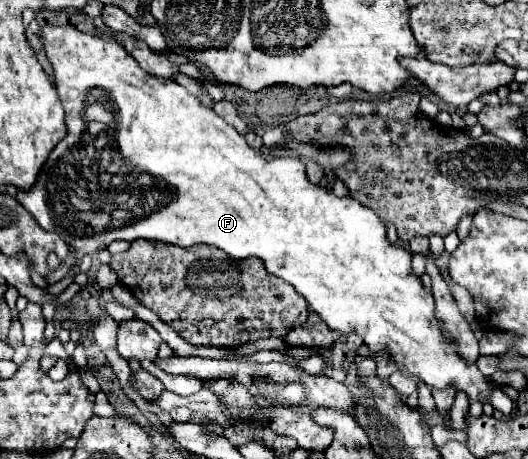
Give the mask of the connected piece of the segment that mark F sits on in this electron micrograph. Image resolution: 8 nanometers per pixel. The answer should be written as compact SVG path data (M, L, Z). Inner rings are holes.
M43 26L41 32L39 32L39 36L43 38L43 50L47 54L47 60L49 60L51 68L53 68L53 76L55 76L59 98L61 98L63 108L65 108L65 124L67 124L67 136L51 150L51 154L49 154L47 162L43 164L43 168L41 168L39 178L35 180L35 184L29 190L17 190L17 200L33 214L33 218L41 224L43 230L61 234L67 240L67 244L73 246L77 250L77 254L81 254L81 256L83 254L91 254L91 252L99 250L101 246L109 246L113 240L129 240L129 242L133 242L133 240L139 240L139 238L153 240L153 242L165 242L165 244L179 244L183 248L189 248L189 246L195 246L195 244L209 244L209 246L225 250L233 258L257 256L257 258L263 260L267 272L271 272L273 276L285 280L299 294L303 294L305 300L309 302L309 308L313 312L317 312L327 322L327 326L331 330L337 330L341 334L349 334L349 332L363 334L365 345L369 346L371 352L389 350L389 354L395 358L395 362L397 362L399 368L407 370L409 374L419 376L429 386L445 388L447 384L453 382L459 390L465 390L469 394L469 398L477 398L481 402L491 402L493 408L501 410L503 414L511 412L511 398L507 394L503 394L499 388L491 390L491 386L487 384L487 378L477 370L477 366L467 368L467 364L459 358L459 354L455 352L455 342L451 342L451 340L447 340L447 338L441 336L441 324L433 316L433 310L435 310L433 294L425 292L421 280L411 274L411 254L407 250L403 250L401 246L391 246L387 242L387 238L385 238L387 228L385 228L385 224L379 220L379 216L371 208L367 208L367 206L363 206L357 200L351 200L347 196L345 198L337 198L329 188L311 184L307 180L307 176L305 176L305 164L301 162L299 156L277 156L273 160L267 160L267 158L255 154L251 150L251 146L247 144L247 140L233 126L229 126L223 118L219 118L211 108L205 108L193 94L189 94L177 82L167 80L167 78L159 78L159 76L153 76L153 74L145 72L117 42L83 34L77 28L73 28L73 26L65 26L65 28ZM95 100L97 102L105 102L103 106L109 106L109 110L115 112L113 114L113 120L117 124L115 130L113 130L113 136L115 136L115 146L113 148L115 148L115 152L109 152L111 158L105 158L105 154L97 154L99 158L95 158L95 154L91 150L85 150L87 136L89 136L87 120L85 120L85 110L87 110L87 104L95 102Z

